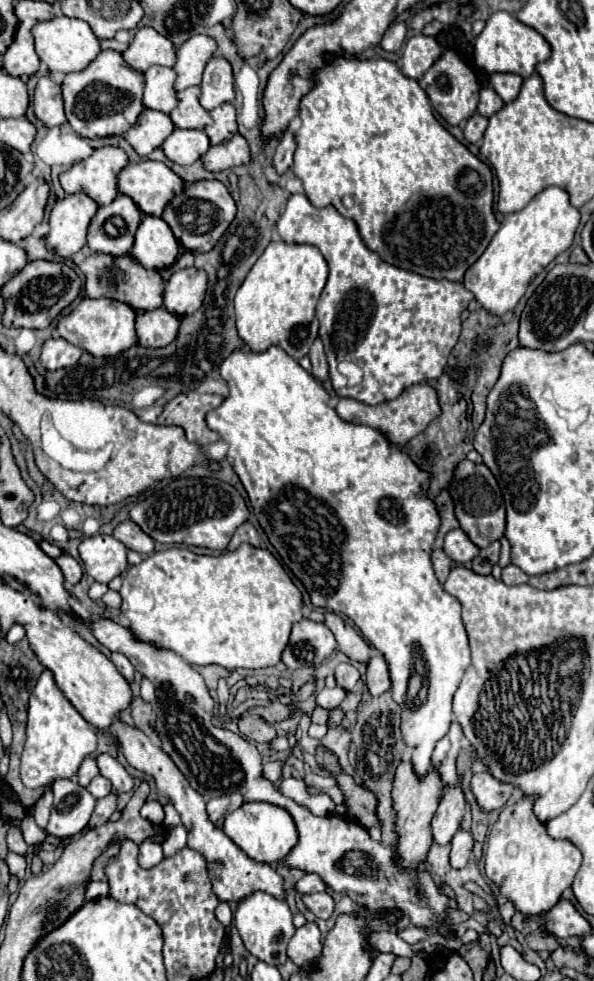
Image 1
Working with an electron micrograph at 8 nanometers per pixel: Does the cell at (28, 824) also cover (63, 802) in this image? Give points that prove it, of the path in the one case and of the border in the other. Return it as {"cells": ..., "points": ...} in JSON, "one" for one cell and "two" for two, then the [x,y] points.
{"cells":"two","points":[[45,829],[45,831],[48,834],[51,834],[52,836],[64,838]]}

